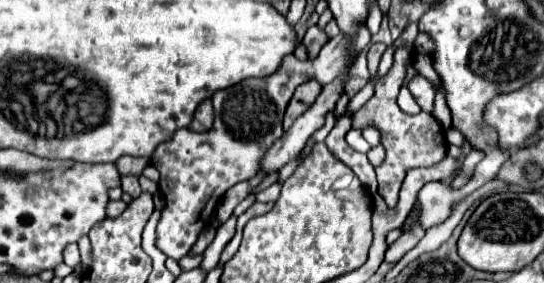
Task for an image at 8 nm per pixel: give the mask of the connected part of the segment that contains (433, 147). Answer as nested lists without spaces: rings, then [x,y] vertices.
[[[397,49],[391,71],[377,81],[375,95],[353,115],[355,129],[377,127],[377,131],[381,133],[381,145],[385,147],[387,155],[385,155],[385,161],[379,167],[375,167],[375,173],[377,173],[377,183],[379,183],[379,195],[391,209],[397,205],[399,189],[401,189],[401,183],[409,169],[435,165],[447,155],[445,129],[435,121],[433,115],[424,111],[417,115],[407,115],[395,103],[399,87],[403,85],[403,79],[405,79],[405,67],[407,67],[407,63],[411,63],[411,59],[413,59],[413,55],[409,51]]]

